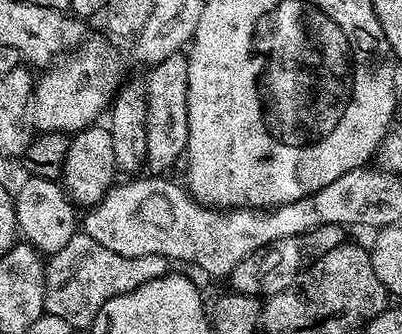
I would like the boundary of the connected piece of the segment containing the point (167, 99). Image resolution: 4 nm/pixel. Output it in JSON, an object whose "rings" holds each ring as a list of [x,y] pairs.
{"rings":[[[179,53],[164,57],[164,61],[149,68],[150,77],[145,78],[148,97],[148,147],[146,167],[154,173],[166,173],[174,162],[181,160],[188,145],[188,61],[186,55]]]}

